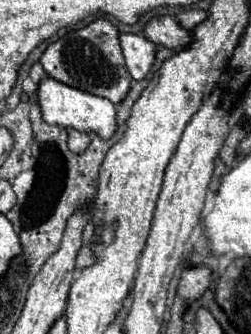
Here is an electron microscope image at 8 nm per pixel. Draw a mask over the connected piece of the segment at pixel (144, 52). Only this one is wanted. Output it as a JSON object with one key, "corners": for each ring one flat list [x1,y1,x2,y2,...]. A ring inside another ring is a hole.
{"corners":[[121,33,119,41,121,41,121,49,131,77,135,81,141,81,149,73,155,61,155,43,135,33]]}

